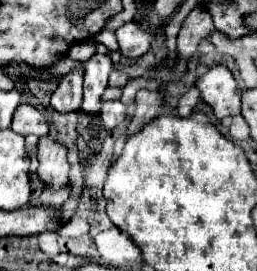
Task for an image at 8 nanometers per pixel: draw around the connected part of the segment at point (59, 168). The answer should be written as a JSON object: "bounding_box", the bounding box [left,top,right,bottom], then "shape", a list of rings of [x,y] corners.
{"bounding_box":[38,137,68,189],"shape":[[[50,137],[40,139],[38,149],[38,177],[46,189],[64,189],[68,185],[68,161],[66,147]]]}

